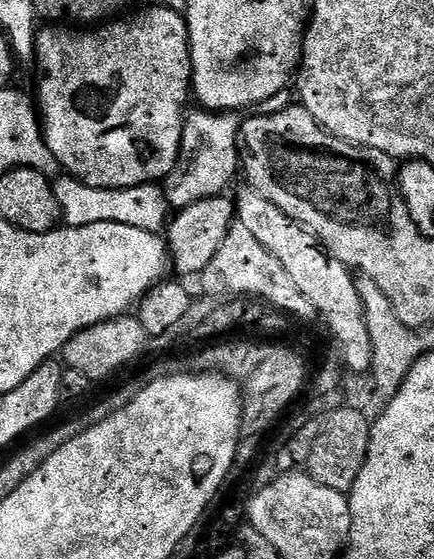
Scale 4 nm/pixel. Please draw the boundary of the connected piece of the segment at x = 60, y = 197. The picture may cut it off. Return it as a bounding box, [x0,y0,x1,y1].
[53,173,171,234]

